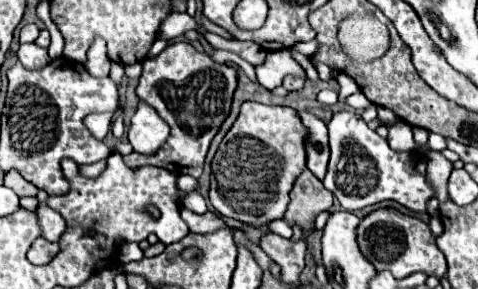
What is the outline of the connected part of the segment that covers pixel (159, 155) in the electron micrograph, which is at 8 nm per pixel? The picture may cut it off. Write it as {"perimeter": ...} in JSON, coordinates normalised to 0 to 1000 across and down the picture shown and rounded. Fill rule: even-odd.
{"perimeter":[[[360,145],[339,173],[335,194],[297,215],[301,242],[285,304],[293,346],[310,353],[343,422],[356,436],[356,471],[343,505],[314,533],[268,533],[259,540],[259,567],[268,581],[293,574],[331,574],[364,595],[364,574],[393,609],[414,616],[423,602],[427,540],[435,498],[452,471],[464,436],[464,415],[477,408],[485,374],[485,332],[498,298],[498,249],[473,221],[444,215],[444,201],[427,180],[414,180],[393,145]]]}

